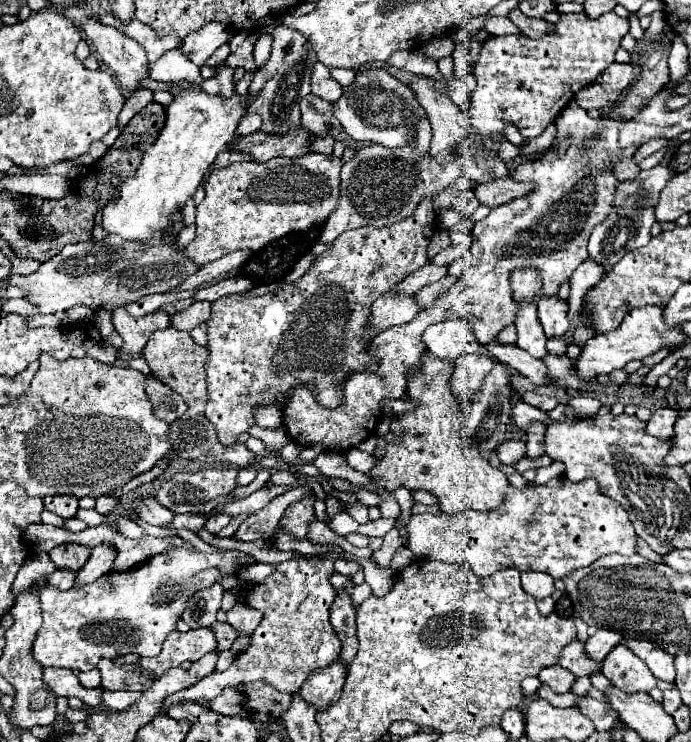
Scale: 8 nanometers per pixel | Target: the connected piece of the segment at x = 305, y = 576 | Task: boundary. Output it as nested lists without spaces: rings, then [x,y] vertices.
[[[297,551],[293,553],[293,559],[277,563],[275,573],[271,573],[265,581],[243,589],[243,603],[263,613],[263,619],[251,637],[249,649],[239,653],[227,671],[213,671],[197,685],[169,695],[163,701],[161,713],[165,713],[173,703],[209,703],[227,687],[251,685],[257,681],[265,681],[281,693],[297,693],[311,671],[337,661],[341,641],[329,623],[329,607],[333,605],[333,597],[337,597],[329,577],[335,575],[333,563],[337,559],[325,555],[301,555]]]

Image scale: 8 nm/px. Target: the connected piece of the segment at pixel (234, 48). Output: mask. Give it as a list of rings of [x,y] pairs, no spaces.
[[[235,33],[229,41],[231,53],[225,61],[225,65],[243,65],[249,73],[257,71],[257,65],[253,61],[253,45],[257,41],[257,33]]]

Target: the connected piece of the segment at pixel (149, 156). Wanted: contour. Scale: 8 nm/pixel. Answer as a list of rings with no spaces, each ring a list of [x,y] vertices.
[[[181,89],[167,107],[165,129],[157,143],[147,149],[139,169],[121,185],[121,197],[103,209],[103,229],[107,235],[119,235],[139,247],[147,245],[155,231],[171,225],[171,217],[181,213],[185,203],[201,185],[203,173],[211,167],[217,153],[225,151],[227,143],[237,139],[235,127],[247,111],[249,97],[239,103],[239,95],[231,99],[207,95],[201,89]]]

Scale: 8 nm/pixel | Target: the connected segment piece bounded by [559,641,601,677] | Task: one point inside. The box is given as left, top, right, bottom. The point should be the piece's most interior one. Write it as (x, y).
(573, 657)

